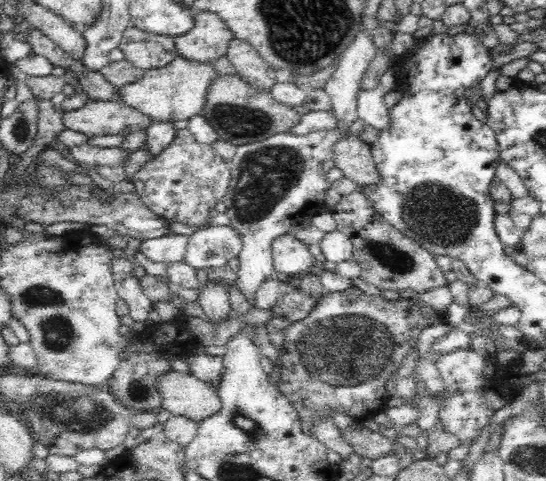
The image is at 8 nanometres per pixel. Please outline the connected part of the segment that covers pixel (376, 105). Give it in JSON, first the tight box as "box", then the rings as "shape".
{"box":[357,66,397,130],"shape":[[[391,66],[382,74],[380,83],[373,90],[359,90],[357,92],[358,118],[377,130],[385,130],[391,122],[391,113],[383,98],[387,92],[395,89],[395,86],[397,86],[397,78]]]}

